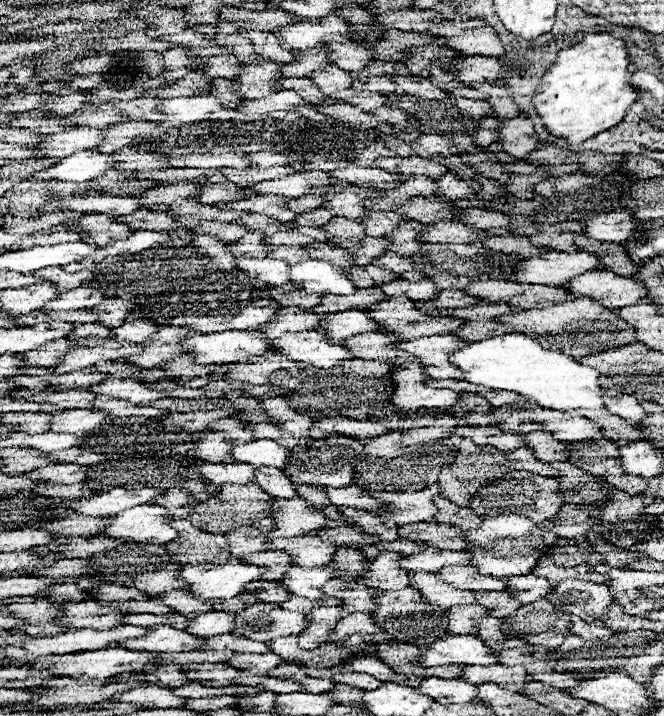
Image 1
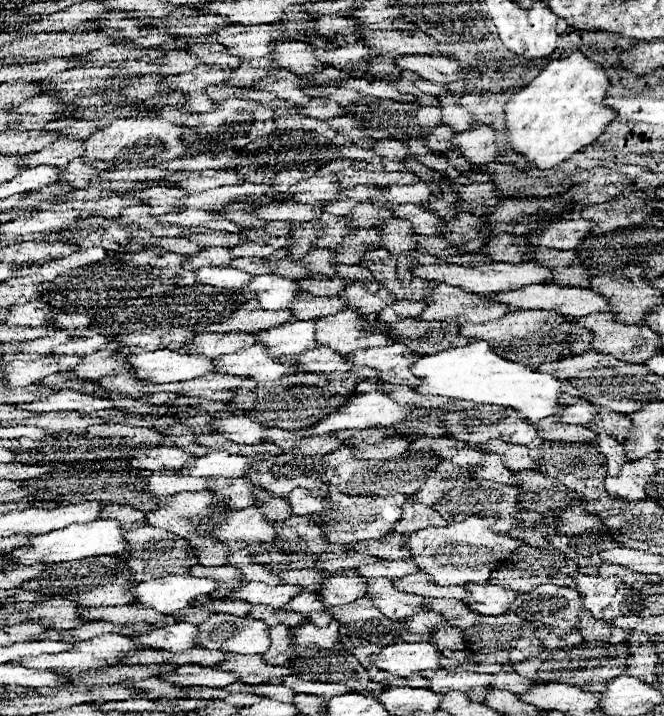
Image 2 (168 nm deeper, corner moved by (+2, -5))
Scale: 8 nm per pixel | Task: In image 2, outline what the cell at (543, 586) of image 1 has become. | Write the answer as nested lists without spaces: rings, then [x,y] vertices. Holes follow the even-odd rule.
[[[468,583],[466,585],[468,595],[462,599],[464,605],[468,605],[472,611],[480,613],[480,615],[502,615],[508,611],[510,603],[516,599],[518,593],[508,591],[500,585],[474,585]]]

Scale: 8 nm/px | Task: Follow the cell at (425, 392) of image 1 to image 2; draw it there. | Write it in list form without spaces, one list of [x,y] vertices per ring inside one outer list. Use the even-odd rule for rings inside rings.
[[[370,391],[366,395],[350,397],[348,403],[314,423],[308,429],[298,429],[300,437],[328,435],[344,429],[368,429],[368,427],[392,427],[412,411],[410,405],[398,405],[390,395],[382,391]]]

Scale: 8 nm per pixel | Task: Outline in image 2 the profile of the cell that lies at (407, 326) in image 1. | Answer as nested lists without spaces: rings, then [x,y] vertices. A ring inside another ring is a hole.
[[[342,309],[336,315],[316,319],[316,343],[330,347],[340,355],[348,355],[356,349],[390,345],[394,339],[384,333],[370,333],[370,325],[354,309]]]

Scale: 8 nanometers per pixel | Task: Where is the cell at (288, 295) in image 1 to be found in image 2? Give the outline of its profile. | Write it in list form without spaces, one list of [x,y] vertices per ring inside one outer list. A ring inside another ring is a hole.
[[[244,303],[240,305],[232,317],[218,323],[200,323],[196,327],[196,335],[200,333],[230,333],[230,331],[264,331],[274,325],[282,325],[292,321],[290,311],[264,311],[256,305]]]

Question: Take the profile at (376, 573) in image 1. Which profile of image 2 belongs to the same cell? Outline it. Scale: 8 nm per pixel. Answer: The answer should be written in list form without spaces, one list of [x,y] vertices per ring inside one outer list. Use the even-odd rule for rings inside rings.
[[[338,573],[332,577],[326,577],[318,593],[324,599],[324,605],[342,605],[356,601],[366,595],[366,579],[354,577],[352,573]]]

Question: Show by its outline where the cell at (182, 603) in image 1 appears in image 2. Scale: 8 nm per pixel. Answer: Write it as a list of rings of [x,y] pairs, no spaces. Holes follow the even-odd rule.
[[[122,605],[122,607],[98,607],[98,609],[86,609],[82,611],[84,621],[108,621],[108,623],[150,623],[150,625],[168,625],[174,623],[176,619],[170,615],[156,613],[154,609],[142,609],[142,607],[132,607],[132,605]]]

